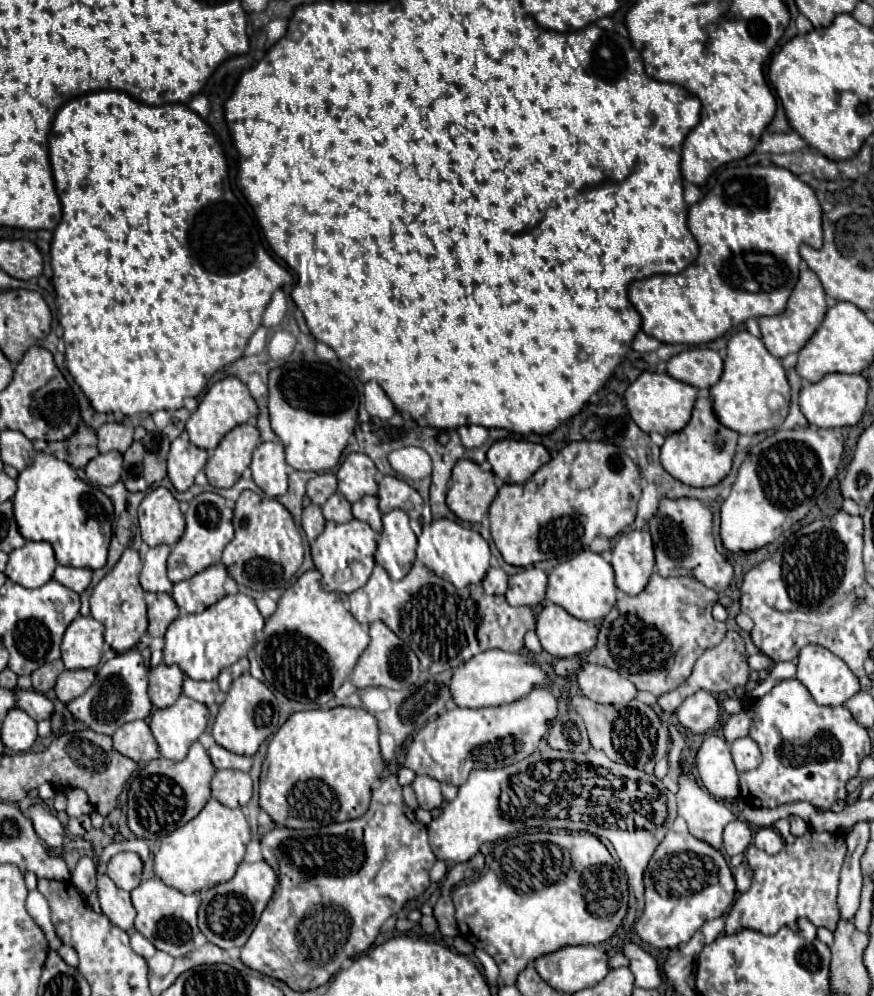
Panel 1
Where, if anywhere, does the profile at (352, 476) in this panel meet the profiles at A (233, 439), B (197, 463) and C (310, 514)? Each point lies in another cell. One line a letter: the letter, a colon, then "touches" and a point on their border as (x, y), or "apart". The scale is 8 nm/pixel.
A: apart
B: apart
C: apart

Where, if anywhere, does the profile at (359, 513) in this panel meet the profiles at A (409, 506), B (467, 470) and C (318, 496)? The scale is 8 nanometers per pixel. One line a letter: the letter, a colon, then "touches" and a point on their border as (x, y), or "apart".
A: touches (378, 505)
B: apart
C: apart

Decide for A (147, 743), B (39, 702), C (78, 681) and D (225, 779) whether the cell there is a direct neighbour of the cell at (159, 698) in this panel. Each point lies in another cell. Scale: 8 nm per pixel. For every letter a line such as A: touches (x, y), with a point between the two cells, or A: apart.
A: apart
B: apart
C: apart
D: apart

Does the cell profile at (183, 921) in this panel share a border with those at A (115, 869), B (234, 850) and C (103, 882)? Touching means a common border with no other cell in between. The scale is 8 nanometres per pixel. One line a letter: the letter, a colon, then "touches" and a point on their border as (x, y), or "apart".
A: touches (136, 885)
B: touches (171, 886)
C: touches (135, 911)

